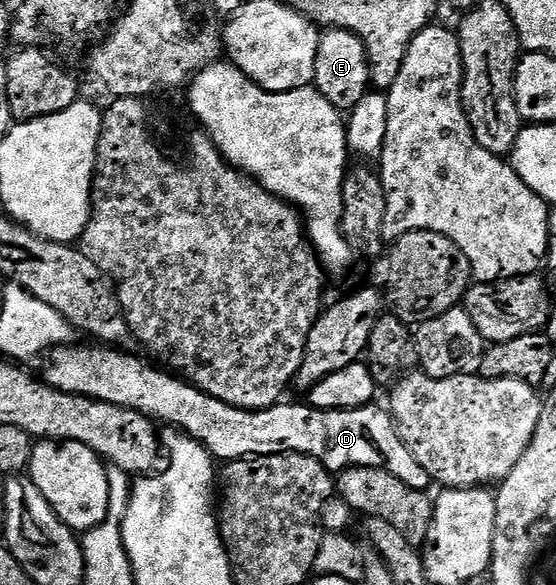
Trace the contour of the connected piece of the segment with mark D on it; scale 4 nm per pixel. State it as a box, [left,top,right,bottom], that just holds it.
[41,347,432,491]

